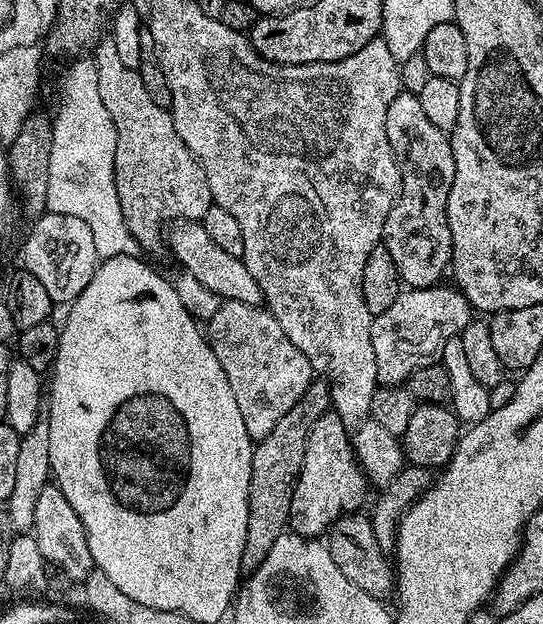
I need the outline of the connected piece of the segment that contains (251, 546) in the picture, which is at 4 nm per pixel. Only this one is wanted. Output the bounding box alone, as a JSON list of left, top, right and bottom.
[240,377,332,573]

